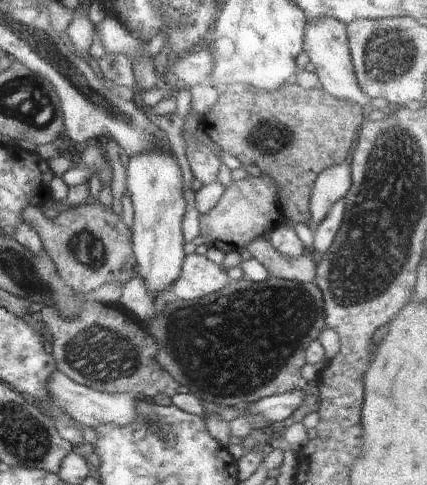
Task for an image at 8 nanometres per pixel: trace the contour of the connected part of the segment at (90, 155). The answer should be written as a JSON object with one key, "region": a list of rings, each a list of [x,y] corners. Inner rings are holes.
{"region":[[[101,140],[94,145],[87,146],[83,153],[79,154],[82,162],[79,168],[70,169],[63,174],[62,179],[65,184],[69,187],[81,186],[93,180],[93,176],[97,176],[103,186],[111,184],[112,168],[106,158],[104,147]]]}

